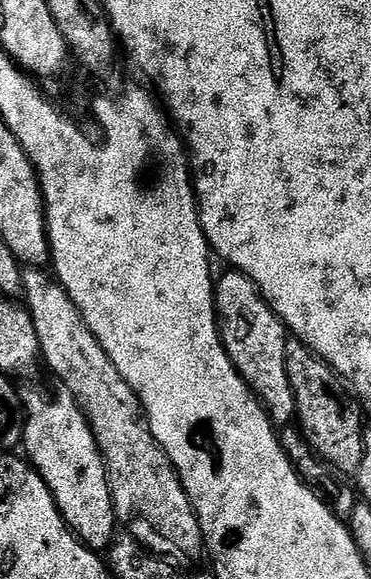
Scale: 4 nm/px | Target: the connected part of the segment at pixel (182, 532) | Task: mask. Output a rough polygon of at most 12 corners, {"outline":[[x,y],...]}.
{"outline":[[44,268],[22,292],[43,365],[104,453],[117,519],[192,558],[196,509],[74,300]]}

